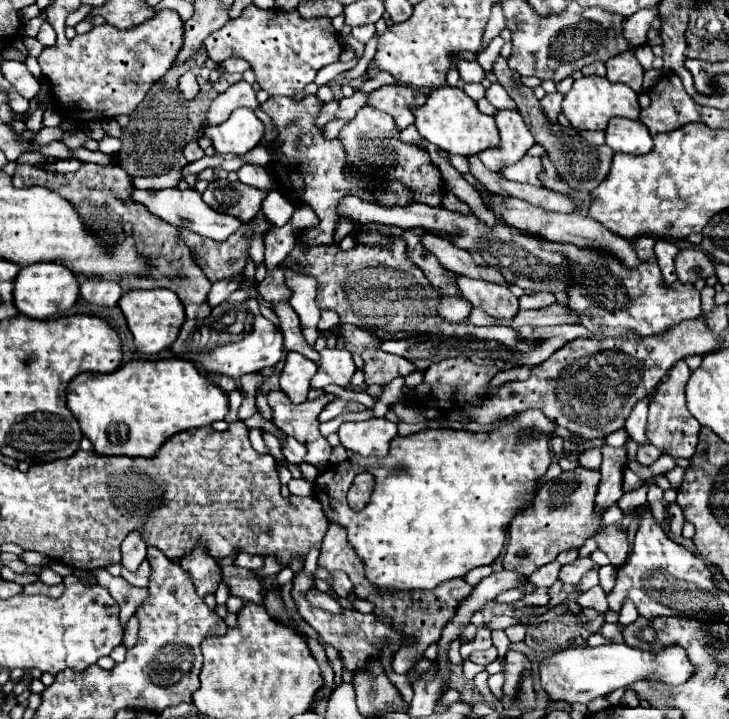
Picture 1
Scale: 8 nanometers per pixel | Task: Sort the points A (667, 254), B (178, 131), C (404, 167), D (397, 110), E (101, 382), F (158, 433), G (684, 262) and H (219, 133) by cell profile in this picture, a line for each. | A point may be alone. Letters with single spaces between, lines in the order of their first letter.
A
B
C
D
E F
G
H

